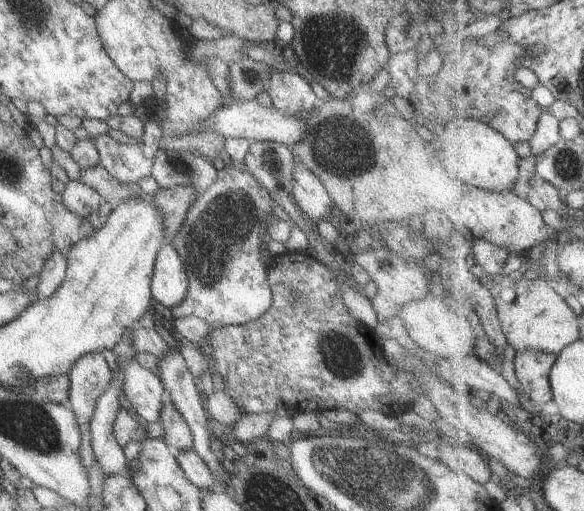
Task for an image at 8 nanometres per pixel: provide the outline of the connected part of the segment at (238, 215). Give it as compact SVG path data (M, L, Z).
M225 165L221 170L217 170L212 184L205 188L194 200L189 204L188 210L186 211L184 220L182 221L181 227L178 232L173 236L171 240L172 246L176 251L176 254L180 257L182 261L186 276L188 277L187 283L188 288L184 298L172 308L169 308L171 316L174 319L183 316L195 316L196 318L202 319L210 328L223 327L224 325L237 325L242 323L250 322L254 320L257 316L260 316L264 309L268 308L271 301L271 292L269 289L269 283L265 279L265 268L266 263L260 260L260 232L266 227L266 214L271 213L270 204L272 204L272 199L269 194L256 182L253 176L250 176L246 171L238 169L237 166Z

